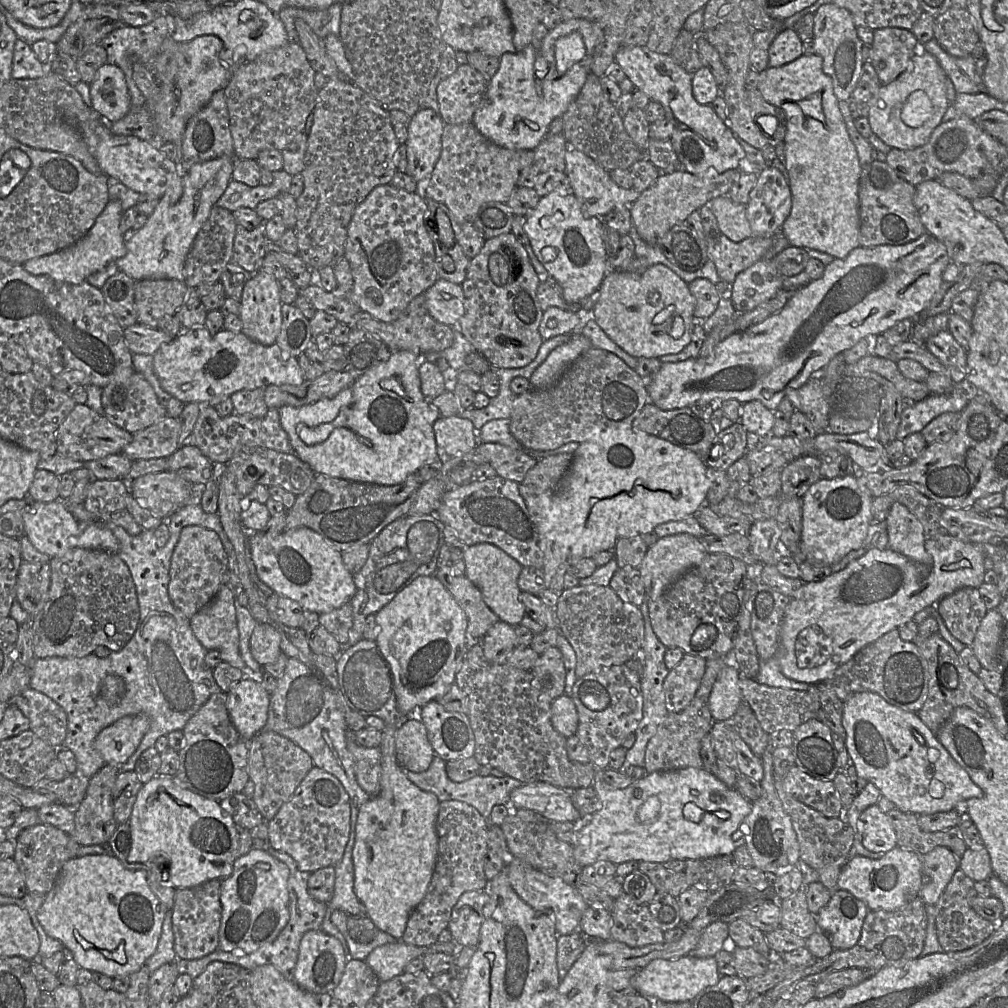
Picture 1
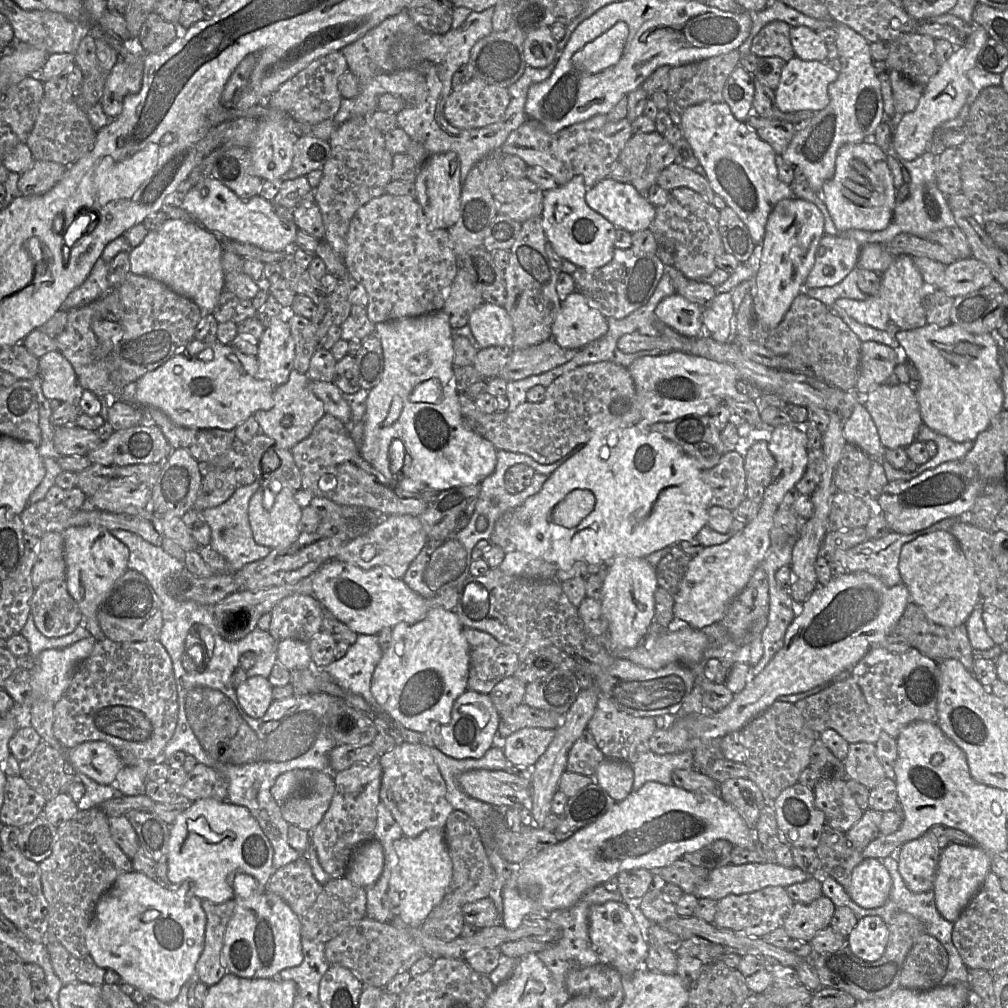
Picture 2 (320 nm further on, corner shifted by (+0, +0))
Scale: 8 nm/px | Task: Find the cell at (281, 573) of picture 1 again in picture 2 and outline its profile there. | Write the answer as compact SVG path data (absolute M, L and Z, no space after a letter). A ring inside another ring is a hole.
M336 559L323 563L310 578L313 597L356 634L378 635L383 628L392 628L401 622L415 624L433 608L453 611L458 601L457 588L427 599L411 590L402 578L393 578L379 566L364 569Z

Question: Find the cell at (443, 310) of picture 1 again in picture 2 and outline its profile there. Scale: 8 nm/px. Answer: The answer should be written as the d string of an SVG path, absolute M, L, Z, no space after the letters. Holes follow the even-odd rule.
M484 302L468 322L478 349L490 346L509 347L513 335L512 320L503 306Z

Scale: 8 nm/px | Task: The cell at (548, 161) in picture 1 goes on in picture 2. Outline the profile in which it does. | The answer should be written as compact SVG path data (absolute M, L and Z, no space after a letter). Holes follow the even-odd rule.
M606 114L596 115L556 133L549 133L539 121L528 120L509 135L500 151L504 155L520 157L528 166L542 167L554 177L559 186L582 175L586 187L591 188L609 176L632 135L632 123L628 118L610 121Z

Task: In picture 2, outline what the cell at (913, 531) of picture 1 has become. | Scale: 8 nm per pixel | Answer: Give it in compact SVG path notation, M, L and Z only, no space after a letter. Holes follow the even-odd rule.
M934 531L920 535L904 544L898 568L902 583L909 591L910 600L936 624L945 627L966 624L978 602L983 600L974 568L949 531Z

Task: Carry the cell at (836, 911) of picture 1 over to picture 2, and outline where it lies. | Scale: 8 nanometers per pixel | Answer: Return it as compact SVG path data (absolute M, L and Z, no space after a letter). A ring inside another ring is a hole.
M879 916L858 918L846 937L846 945L858 958L872 962L884 953L888 941L888 925Z

